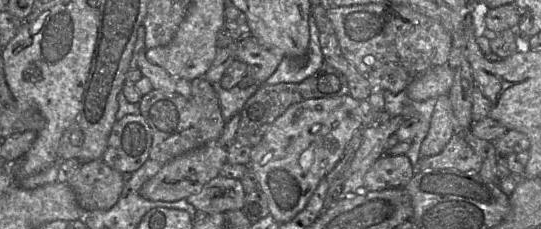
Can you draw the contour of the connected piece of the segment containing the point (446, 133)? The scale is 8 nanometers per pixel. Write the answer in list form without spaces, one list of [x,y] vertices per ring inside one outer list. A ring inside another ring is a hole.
[[[441,95],[436,99],[430,128],[420,148],[420,157],[439,154],[448,144],[453,134],[451,101],[448,95]]]

